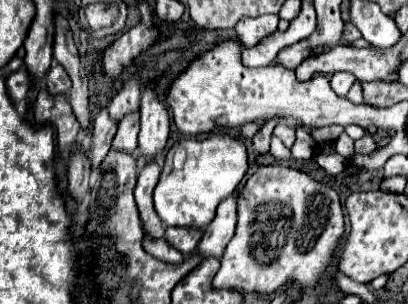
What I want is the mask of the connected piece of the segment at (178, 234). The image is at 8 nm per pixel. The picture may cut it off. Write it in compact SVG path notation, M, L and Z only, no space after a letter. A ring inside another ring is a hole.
M168 228L166 230L166 240L170 242L170 246L174 246L186 256L196 250L200 238L202 238L200 228Z

